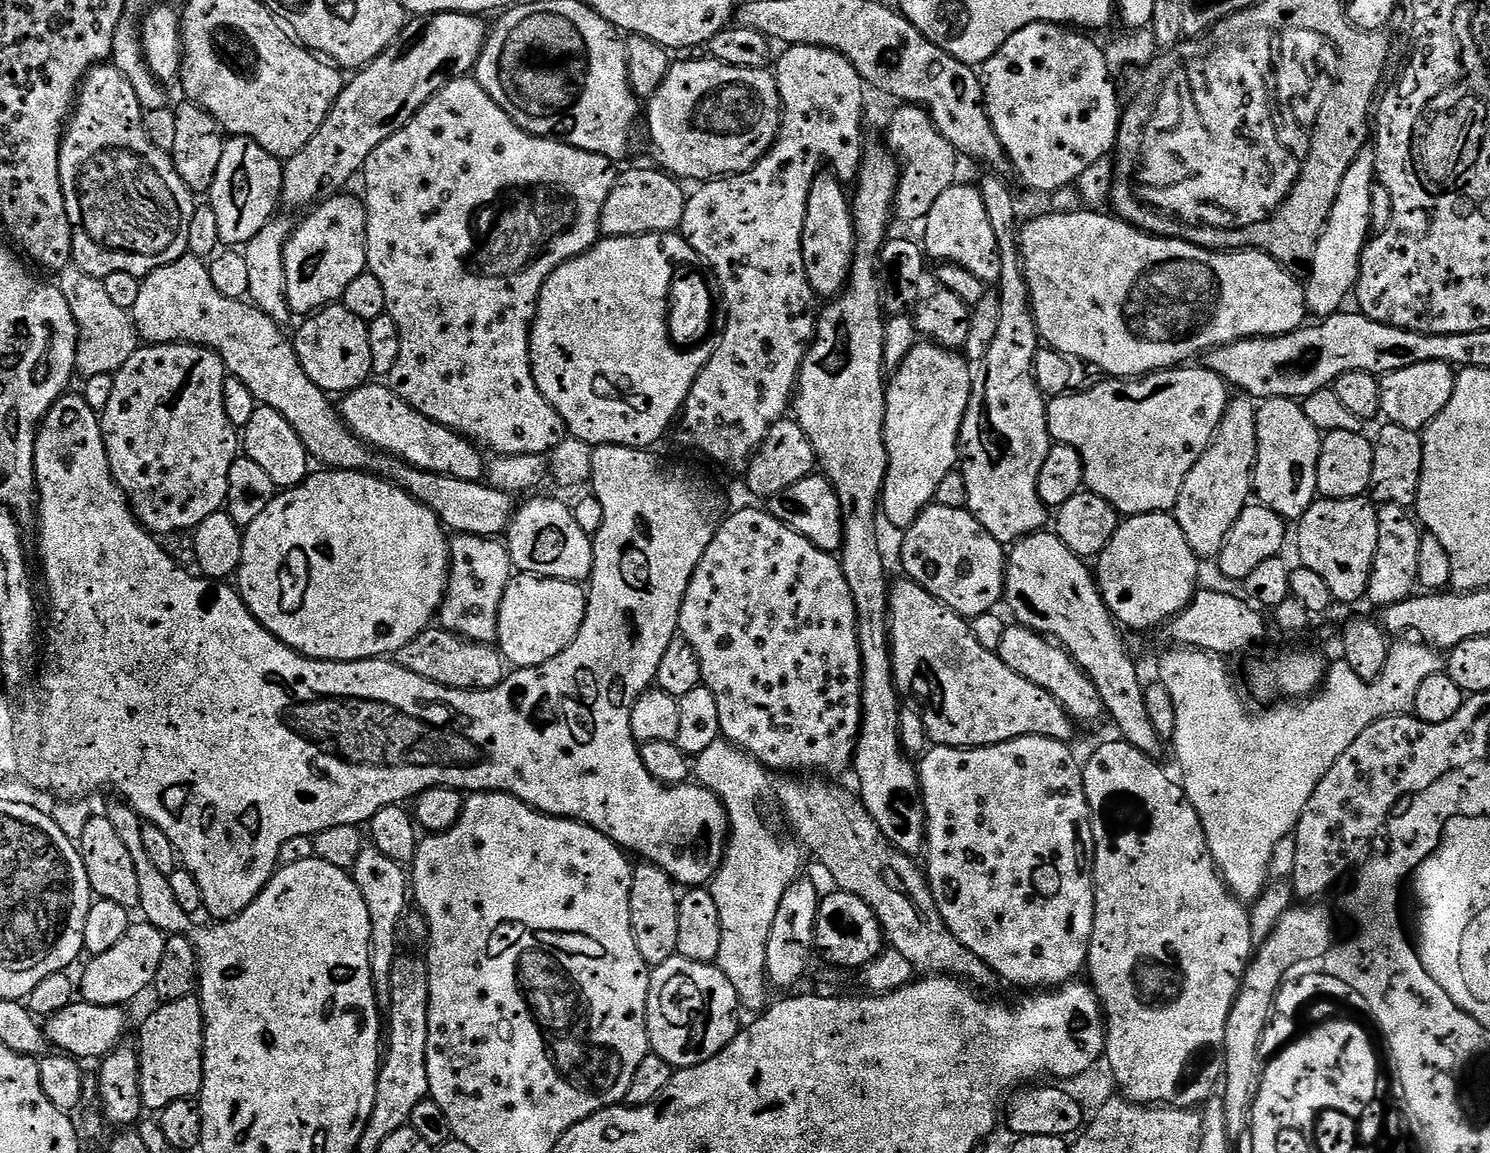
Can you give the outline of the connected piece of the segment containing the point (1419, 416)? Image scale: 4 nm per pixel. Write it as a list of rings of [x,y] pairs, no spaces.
[[[1418,362],[1418,366],[1406,366],[1406,370],[1387,372],[1379,377],[1383,419],[1406,430],[1420,432],[1434,422],[1442,410],[1446,410],[1446,402],[1450,402],[1450,394],[1454,394],[1456,378],[1457,373],[1452,365],[1442,362]]]

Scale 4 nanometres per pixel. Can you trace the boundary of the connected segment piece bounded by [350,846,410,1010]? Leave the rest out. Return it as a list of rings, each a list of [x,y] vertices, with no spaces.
[[[375,846],[361,847],[358,858],[350,865],[350,875],[358,890],[362,890],[366,910],[370,910],[372,981],[376,987],[376,1003],[387,1010],[390,1006],[390,970],[394,970],[398,955],[396,935],[400,932],[400,915],[407,910],[408,904],[410,908],[410,876],[403,863],[386,857]]]

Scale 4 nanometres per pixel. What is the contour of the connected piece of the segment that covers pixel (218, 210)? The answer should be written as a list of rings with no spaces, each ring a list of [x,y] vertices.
[[[233,136],[225,139],[222,150],[222,162],[218,162],[218,174],[214,174],[214,182],[210,189],[210,203],[218,218],[218,234],[221,245],[243,246],[249,244],[277,215],[276,207],[281,207],[284,190],[284,166],[275,156],[271,156],[258,142],[248,136]]]

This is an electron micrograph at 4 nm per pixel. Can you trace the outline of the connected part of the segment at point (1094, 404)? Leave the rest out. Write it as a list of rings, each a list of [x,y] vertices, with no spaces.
[[[1177,366],[1139,378],[1104,378],[1101,384],[1096,384],[1093,388],[1088,386],[1083,390],[1073,390],[1063,396],[1051,397],[1047,401],[1048,432],[1055,443],[1065,444],[1074,450],[1078,450],[1078,454],[1084,463],[1084,488],[1098,494],[1098,498],[1110,502],[1110,506],[1116,509],[1121,517],[1141,516],[1151,512],[1171,513],[1178,502],[1179,494],[1182,493],[1182,486],[1186,482],[1187,475],[1194,469],[1195,464],[1202,458],[1203,452],[1215,438],[1216,431],[1223,422],[1224,412],[1227,410],[1229,401],[1229,385],[1225,384],[1223,378],[1218,374],[1206,370],[1203,366]]]

